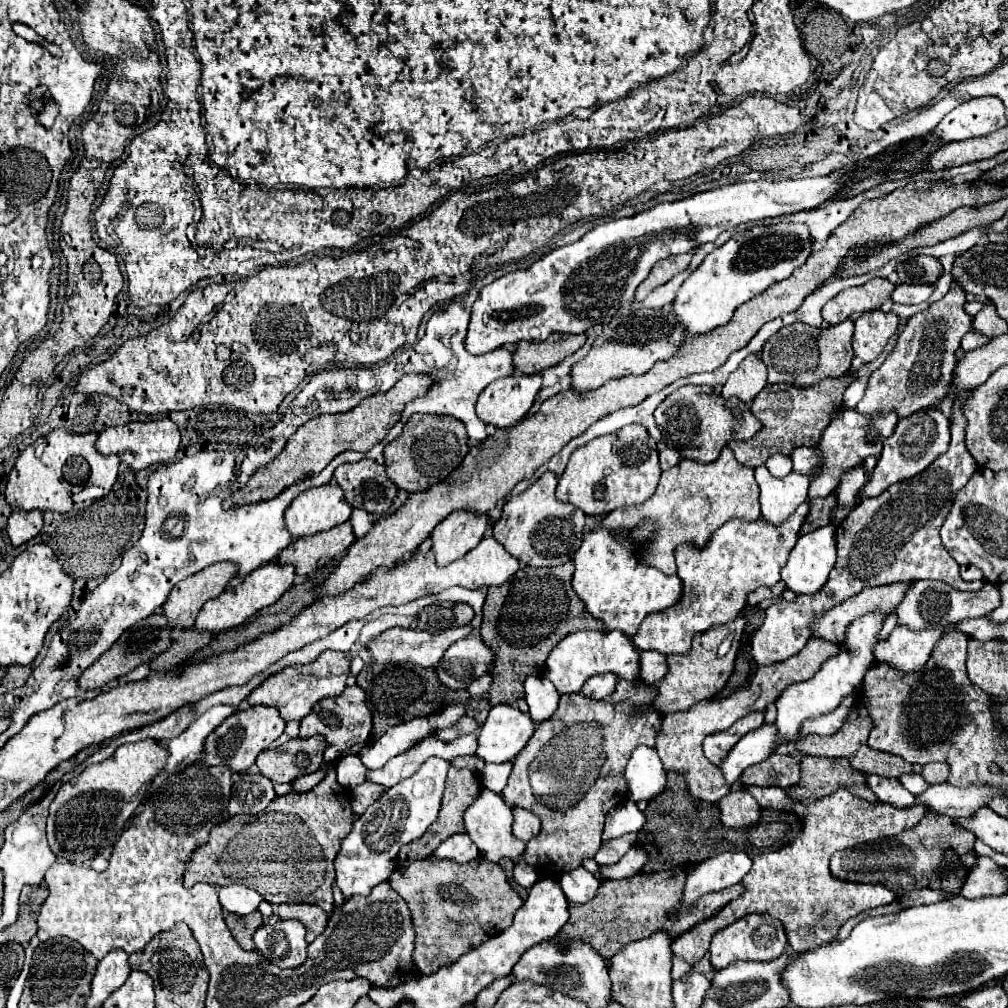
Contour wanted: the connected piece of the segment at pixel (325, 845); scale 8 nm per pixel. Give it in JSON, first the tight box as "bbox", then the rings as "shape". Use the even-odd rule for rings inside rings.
{"bbox":[185,765,359,913],"shape":[[[323,765],[325,779],[315,785],[311,791],[297,795],[295,791],[287,795],[279,795],[273,799],[265,811],[259,815],[235,815],[223,823],[219,823],[207,841],[207,845],[199,847],[185,871],[185,887],[191,887],[193,883],[205,881],[215,885],[231,885],[241,883],[247,885],[269,903],[313,903],[325,909],[327,913],[333,911],[333,895],[331,887],[335,881],[335,869],[333,859],[339,851],[339,843],[343,837],[349,835],[353,821],[359,817],[351,809],[351,793],[343,785],[337,783],[335,767]]]}

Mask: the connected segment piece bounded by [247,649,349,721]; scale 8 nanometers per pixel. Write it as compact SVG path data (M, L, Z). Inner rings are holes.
M323 651L319 659L307 665L287 665L285 669L267 677L251 695L247 697L249 705L269 705L277 707L283 721L301 721L313 711L313 707L325 697L337 697L345 689L345 679L349 675L349 659L339 651Z

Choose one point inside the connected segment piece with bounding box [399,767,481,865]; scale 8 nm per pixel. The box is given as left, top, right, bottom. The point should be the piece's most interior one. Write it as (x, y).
(461, 787)

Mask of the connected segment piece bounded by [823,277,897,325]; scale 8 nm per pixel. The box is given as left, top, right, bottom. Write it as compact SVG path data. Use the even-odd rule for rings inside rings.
M875 277L867 285L845 289L837 293L829 303L825 303L823 319L835 325L835 323L841 323L843 319L849 319L855 313L875 311L891 297L895 287L897 287L895 283Z

